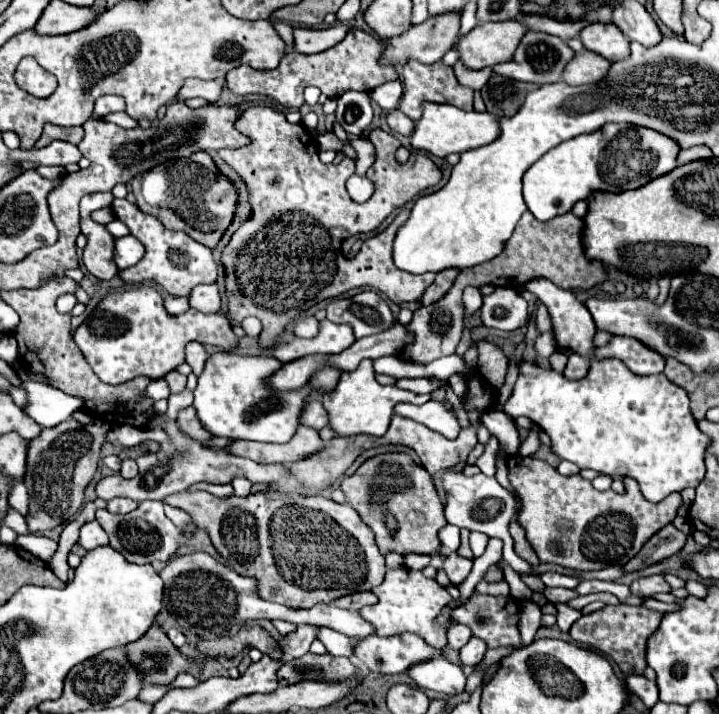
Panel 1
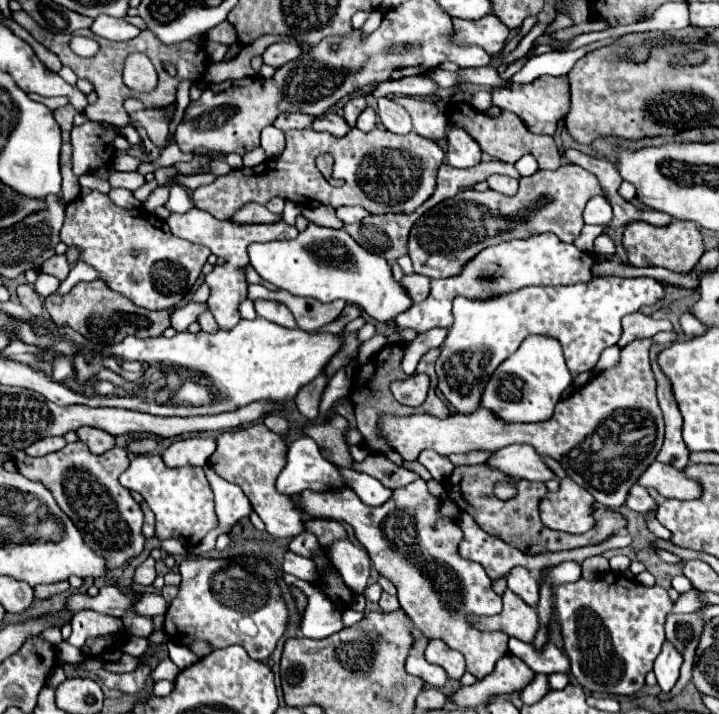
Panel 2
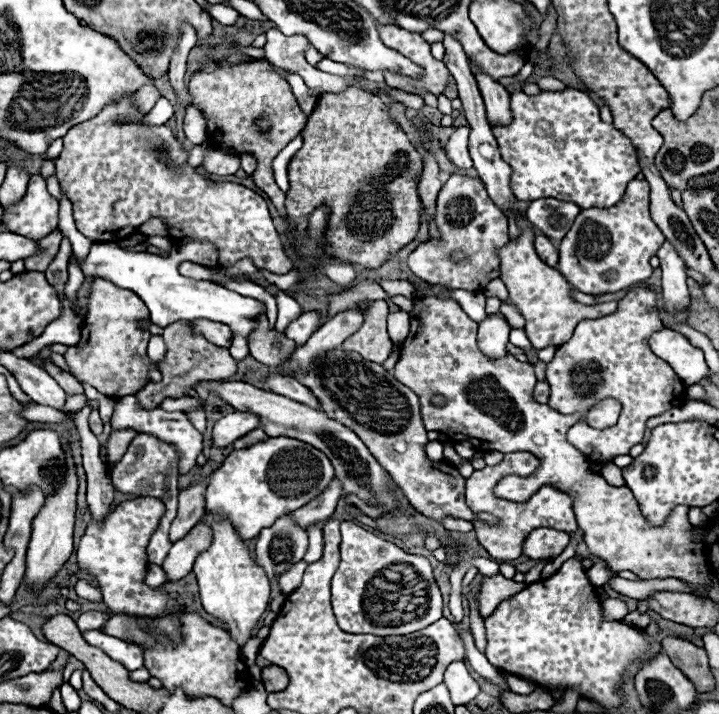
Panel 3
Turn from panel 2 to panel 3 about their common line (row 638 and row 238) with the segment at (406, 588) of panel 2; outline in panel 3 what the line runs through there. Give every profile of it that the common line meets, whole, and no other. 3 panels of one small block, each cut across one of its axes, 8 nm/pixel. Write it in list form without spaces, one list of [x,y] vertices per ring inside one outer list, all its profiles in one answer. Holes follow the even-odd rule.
[[[452,174],[442,186],[436,204],[436,226],[440,228],[440,240],[428,240],[420,244],[408,258],[410,270],[430,282],[446,284],[452,290],[480,292],[486,284],[500,276],[498,248],[508,242],[508,220],[500,208],[492,204],[480,178],[466,174]],[[452,252],[462,252],[464,260],[454,262]]]

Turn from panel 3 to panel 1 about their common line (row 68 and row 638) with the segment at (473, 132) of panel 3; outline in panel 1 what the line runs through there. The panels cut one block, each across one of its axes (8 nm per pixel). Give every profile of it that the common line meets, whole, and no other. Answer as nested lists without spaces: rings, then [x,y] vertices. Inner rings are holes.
[[[454,624],[454,626],[448,630],[448,648],[460,650],[470,638],[472,638],[472,632],[470,632],[468,626],[464,626],[464,624]]]

